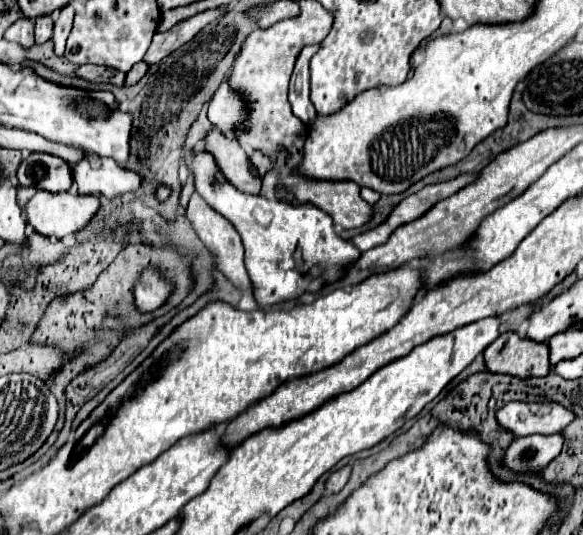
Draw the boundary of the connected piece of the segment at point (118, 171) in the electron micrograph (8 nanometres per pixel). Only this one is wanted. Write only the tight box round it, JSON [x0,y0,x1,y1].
[73,153,145,199]

